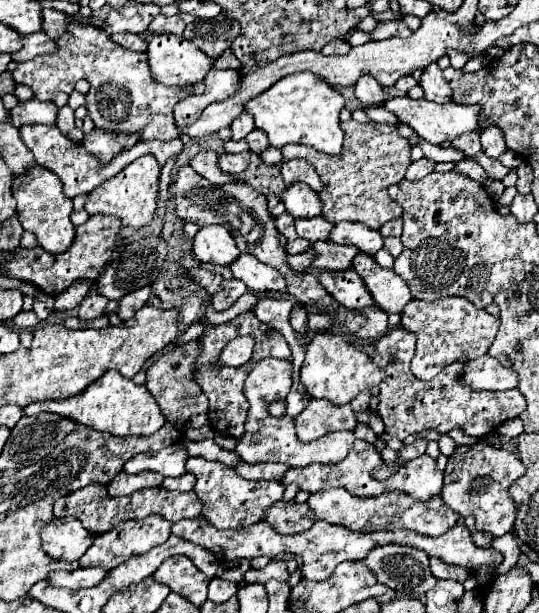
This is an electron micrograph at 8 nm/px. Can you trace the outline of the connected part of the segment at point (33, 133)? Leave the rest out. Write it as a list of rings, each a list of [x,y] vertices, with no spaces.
[[[23,125],[19,131],[21,131],[21,139],[25,141],[25,145],[33,151],[35,161],[37,161],[41,167],[49,169],[51,173],[55,173],[55,175],[61,179],[61,183],[63,183],[63,193],[65,193],[67,197],[71,197],[71,199],[77,197],[77,195],[83,195],[83,193],[91,193],[99,183],[103,183],[105,179],[117,175],[125,165],[129,165],[131,161],[135,161],[135,159],[141,157],[141,155],[153,155],[153,157],[159,161],[159,165],[165,167],[165,163],[167,163],[171,157],[177,157],[177,155],[183,153],[183,149],[185,149],[185,145],[183,145],[181,139],[163,141],[163,143],[161,143],[161,141],[139,141],[133,149],[129,149],[129,151],[125,151],[125,153],[119,153],[111,163],[103,165],[103,169],[101,169],[101,167],[99,167],[99,161],[97,161],[95,157],[91,157],[91,155],[83,149],[81,143],[69,141],[69,139],[59,131],[57,125]]]

